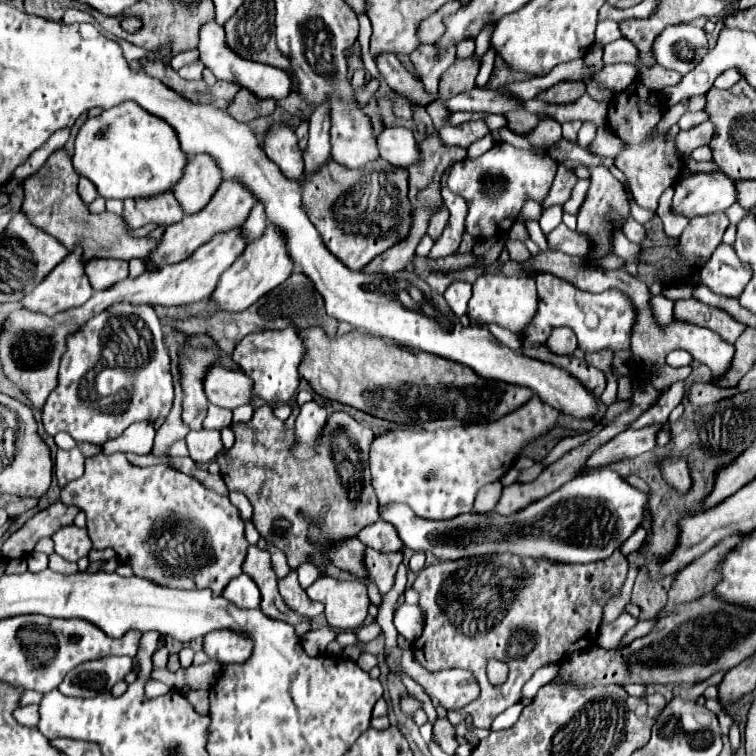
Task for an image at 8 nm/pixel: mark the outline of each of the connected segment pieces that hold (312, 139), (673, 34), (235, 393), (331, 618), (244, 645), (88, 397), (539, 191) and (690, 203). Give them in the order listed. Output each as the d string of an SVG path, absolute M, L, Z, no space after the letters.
M321 104L315 108L313 116L309 118L309 144L307 150L303 152L305 172L317 170L321 168L321 164L329 160L329 152L331 152L329 128L331 128L329 104Z
M679 24L665 28L653 44L657 64L687 74L709 52L703 28L691 24Z
M225 366L211 368L203 384L207 400L219 408L235 410L243 404L251 404L255 398L253 382L249 380L249 376L243 372L229 370Z
M319 576L319 580L307 588L307 596L325 604L325 616L331 628L353 630L359 628L367 618L367 588L357 580Z
M215 630L205 636L203 650L221 664L241 664L251 656L253 640L233 630Z
M121 302L93 316L67 336L67 350L61 356L57 388L49 394L41 412L43 428L51 436L55 436L57 432L67 432L75 442L91 442L101 446L107 440L121 436L123 430L137 420L155 422L157 418L167 418L173 406L173 398L175 392L171 360L167 346L163 344L163 330L155 310L145 304L133 306Z
M495 142L495 146L497 148L491 148L479 158L465 158L453 164L447 178L451 192L463 196L469 206L465 230L475 238L489 238L509 232L511 224L517 220L525 204L525 198L543 202L557 170L557 162L549 154L517 150L507 142Z
M723 172L691 174L675 184L673 208L687 218L727 210L735 202L735 182Z

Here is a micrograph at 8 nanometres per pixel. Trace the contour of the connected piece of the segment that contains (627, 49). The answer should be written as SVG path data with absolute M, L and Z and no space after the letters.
M615 40L611 44L605 46L605 54L603 54L603 62L605 64L615 64L615 62L639 62L635 46L629 40Z

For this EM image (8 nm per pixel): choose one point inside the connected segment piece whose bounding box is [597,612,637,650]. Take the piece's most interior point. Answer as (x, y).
(609, 635)

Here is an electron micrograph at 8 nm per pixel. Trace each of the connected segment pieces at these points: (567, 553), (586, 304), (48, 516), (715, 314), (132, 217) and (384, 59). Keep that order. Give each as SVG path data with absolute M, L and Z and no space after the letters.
M597 468L567 482L553 494L537 500L515 516L463 514L455 520L423 520L405 504L379 506L383 522L395 526L403 544L417 552L431 552L439 560L463 556L485 556L491 552L515 552L519 556L547 556L587 564L609 558L635 530L643 524L649 496L627 484L615 470Z
M537 274L537 312L529 326L523 332L523 338L533 344L545 344L547 336L551 330L567 326L575 332L579 340L579 348L583 352L599 352L603 348L613 348L617 350L627 350L629 348L629 338L631 338L631 324L635 320L635 310L627 296L623 296L617 290L607 290L601 294L591 294L577 290L575 286L547 274Z
M55 502L51 506L47 506L45 510L37 512L33 518L29 518L17 532L13 532L3 544L15 544L15 550L7 550L3 546L1 550L1 556L5 560L9 558L27 558L35 544L41 540L41 538L49 538L55 530L63 528L63 526L69 526L73 522L73 518L77 516L77 508L75 506L67 506L63 502Z
M695 298L689 300L677 300L675 302L675 318L683 320L683 322L691 322L703 328L709 328L713 332L717 332L723 340L727 342L735 342L741 332L747 328L745 324L733 320L725 310L707 306Z
M163 192L159 196L125 200L123 218L129 228L141 228L145 224L169 226L179 222L183 218L183 212L179 212L179 202L175 196L171 196L171 192Z
M383 54L379 56L377 62L377 68L379 72L383 74L385 82L397 92L397 94L403 94L405 98L409 98L411 102L419 104L419 106L429 106L431 102L439 100L439 94L429 94L423 86L421 80L415 80L415 76L411 72L407 72L401 62L391 56L391 54Z

